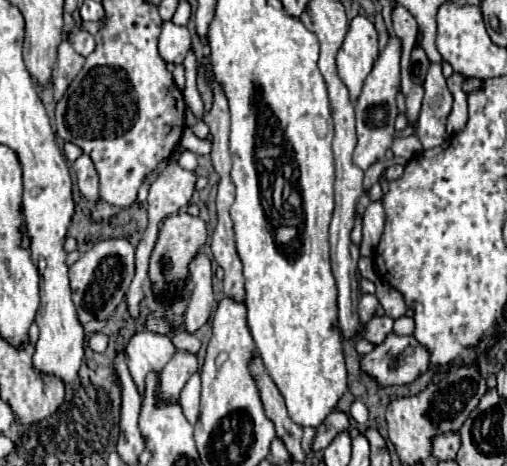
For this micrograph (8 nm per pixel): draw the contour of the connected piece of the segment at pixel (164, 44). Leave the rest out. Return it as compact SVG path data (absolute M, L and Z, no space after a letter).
M172 21L162 25L162 35L158 43L158 51L166 63L182 65L186 53L190 51L190 33L186 27L178 27Z

